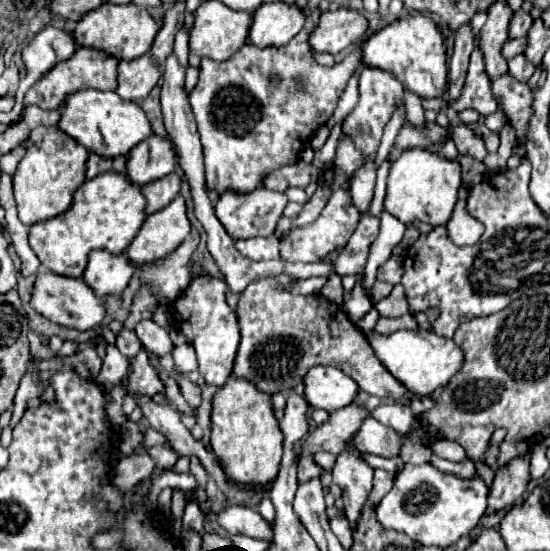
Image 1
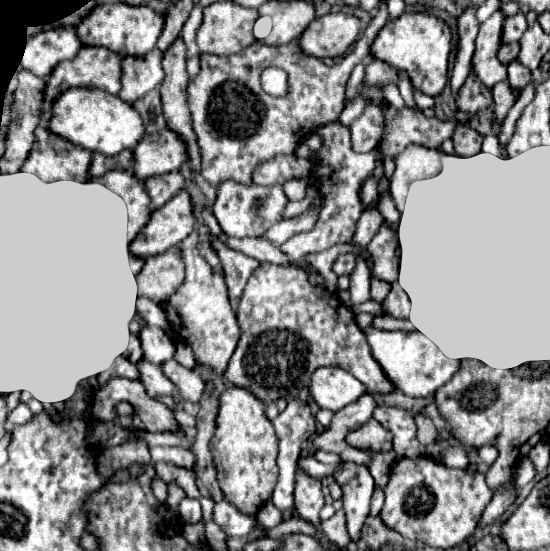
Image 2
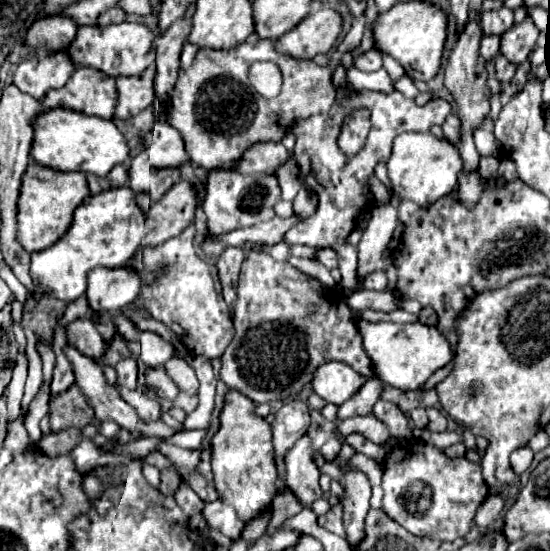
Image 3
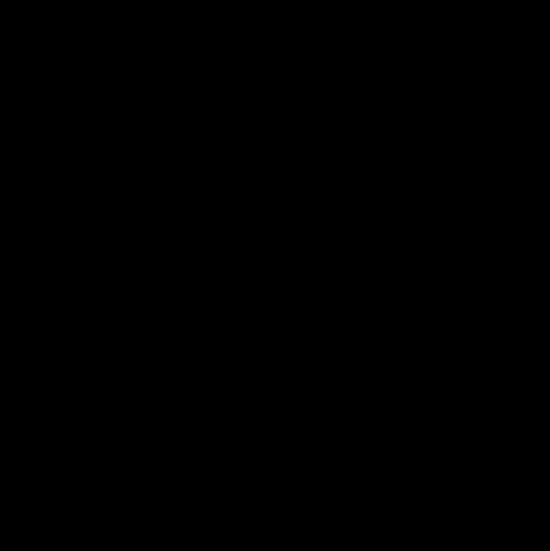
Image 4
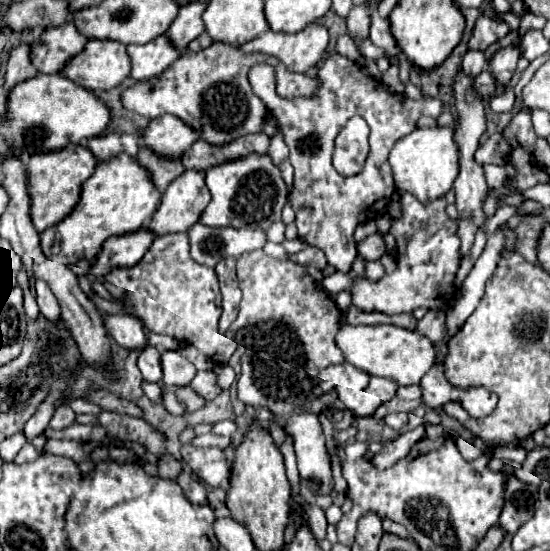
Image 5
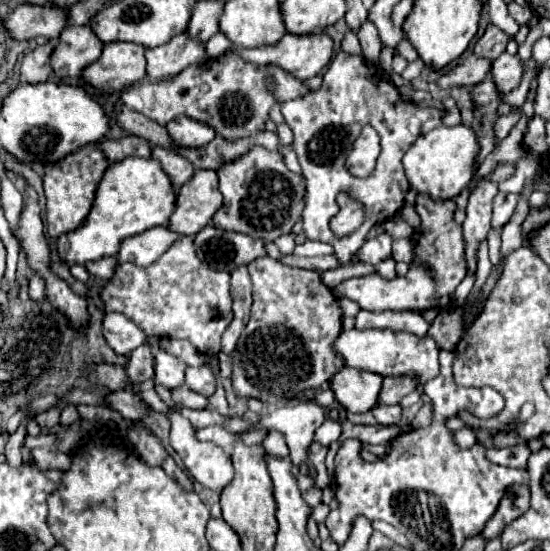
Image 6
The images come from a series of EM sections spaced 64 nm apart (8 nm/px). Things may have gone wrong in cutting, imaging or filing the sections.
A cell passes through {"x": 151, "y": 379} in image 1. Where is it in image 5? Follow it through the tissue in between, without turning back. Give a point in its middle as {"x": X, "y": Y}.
{"x": 186, "y": 396}

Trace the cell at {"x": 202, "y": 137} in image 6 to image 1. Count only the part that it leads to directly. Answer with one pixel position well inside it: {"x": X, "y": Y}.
{"x": 153, "y": 159}

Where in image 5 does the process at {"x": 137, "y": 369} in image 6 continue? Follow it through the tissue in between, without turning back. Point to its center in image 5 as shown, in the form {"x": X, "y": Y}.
{"x": 149, "y": 362}

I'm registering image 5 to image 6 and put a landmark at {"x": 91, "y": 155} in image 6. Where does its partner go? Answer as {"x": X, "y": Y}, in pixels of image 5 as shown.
{"x": 81, "y": 151}

